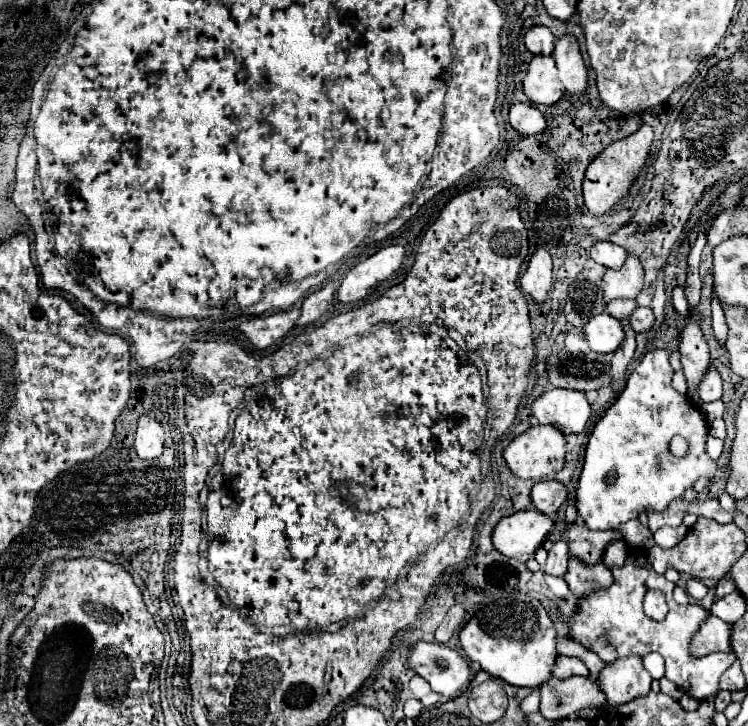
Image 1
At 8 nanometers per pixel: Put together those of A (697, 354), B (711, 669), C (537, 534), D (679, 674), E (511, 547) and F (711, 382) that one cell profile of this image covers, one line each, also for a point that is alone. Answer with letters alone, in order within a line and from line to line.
A
B D
C E
F

